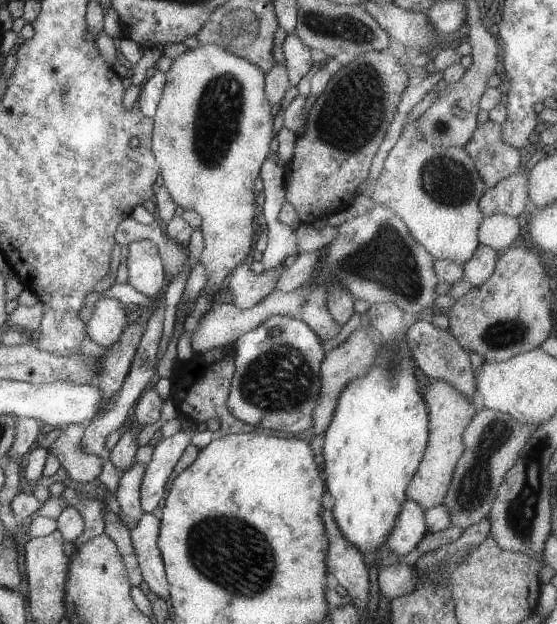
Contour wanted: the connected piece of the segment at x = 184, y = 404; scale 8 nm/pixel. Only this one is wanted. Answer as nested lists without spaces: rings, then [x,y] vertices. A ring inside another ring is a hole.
[[[233,347],[211,349],[202,355],[203,357],[197,354],[195,359],[190,358],[181,362],[181,365],[183,365],[181,379],[179,377],[175,379],[175,385],[171,386],[169,396],[176,407],[176,412],[193,425],[206,423],[208,419],[217,417],[220,422],[220,436],[240,432],[246,432],[248,435],[254,433],[253,427],[234,419],[226,407],[231,375],[233,374]],[[195,361],[197,361],[197,365],[195,365]],[[199,363],[203,363],[203,375],[199,371]]]

